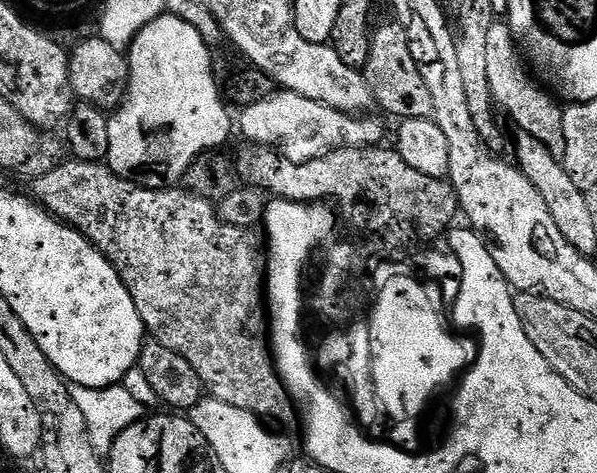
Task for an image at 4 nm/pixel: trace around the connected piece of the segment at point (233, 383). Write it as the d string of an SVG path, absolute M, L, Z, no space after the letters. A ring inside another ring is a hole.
M73 157L67 158L56 169L52 169L52 173L44 173L44 177L37 179L33 187L33 198L45 211L77 229L96 250L104 253L104 257L116 269L120 281L124 281L128 293L132 293L132 301L136 301L136 313L140 313L140 321L146 326L149 338L160 341L160 345L168 345L172 353L180 353L180 357L184 357L184 361L188 361L188 365L192 365L192 369L200 373L203 388L211 396L227 402L228 405L236 406L237 409L247 410L262 421L275 419L278 423L290 423L294 419L295 422L294 400L290 398L286 386L282 384L275 360L270 360L272 352L268 346L268 319L264 314L264 255L263 252L262 255L258 252L258 239L253 235L255 233L253 230L228 225L218 216L217 206L211 200L194 195L181 186L167 187L164 191L141 187L130 179L120 177L105 162L93 163Z

